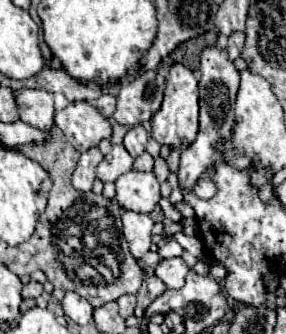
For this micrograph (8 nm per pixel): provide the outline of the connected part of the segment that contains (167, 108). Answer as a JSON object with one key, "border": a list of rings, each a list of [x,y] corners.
{"border":[[[173,64],[169,70],[167,78],[167,90],[161,108],[153,114],[151,124],[151,136],[159,144],[167,144],[171,148],[185,148],[189,146],[195,136],[197,136],[197,122],[199,122],[199,94],[197,94],[197,78],[195,74],[183,66],[183,64]]]}

